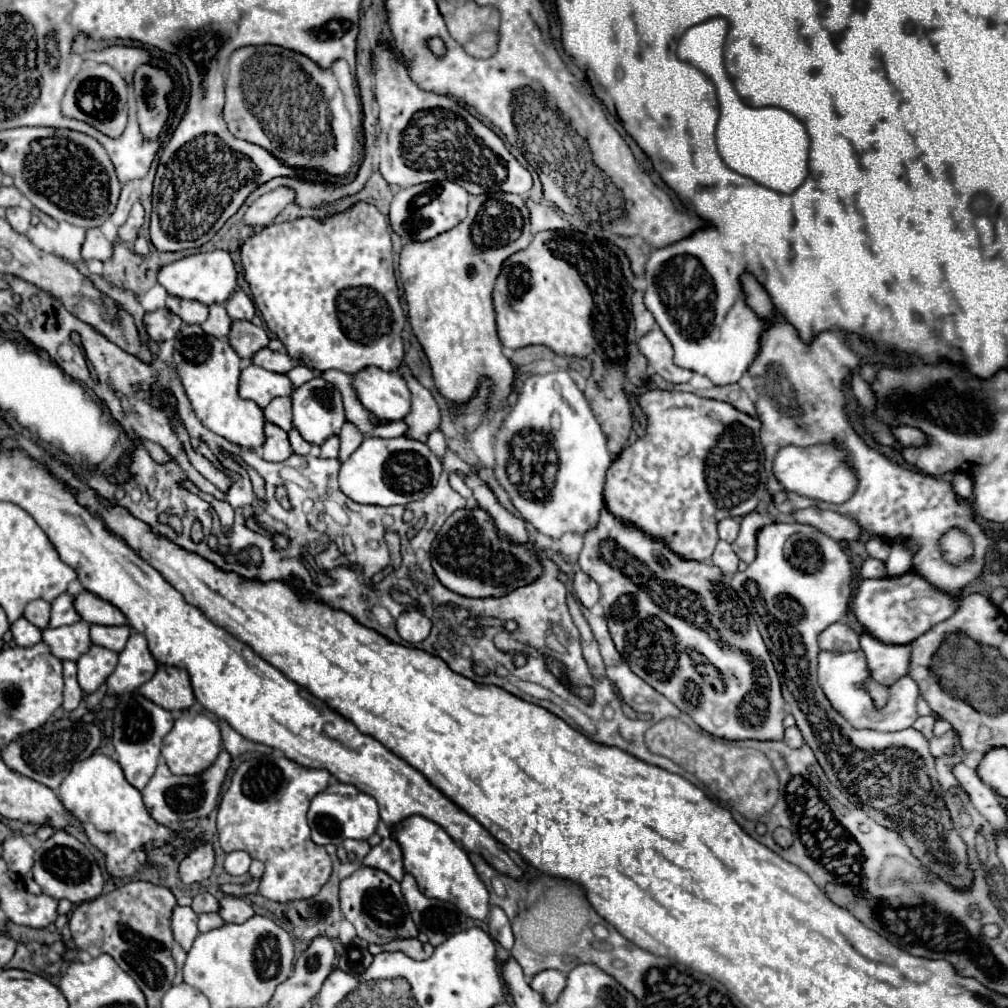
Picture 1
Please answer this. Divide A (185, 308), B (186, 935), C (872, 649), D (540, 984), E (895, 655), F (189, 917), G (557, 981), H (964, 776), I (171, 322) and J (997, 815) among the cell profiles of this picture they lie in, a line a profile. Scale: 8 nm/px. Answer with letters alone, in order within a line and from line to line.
A
B F
C E
D G
H J
I

